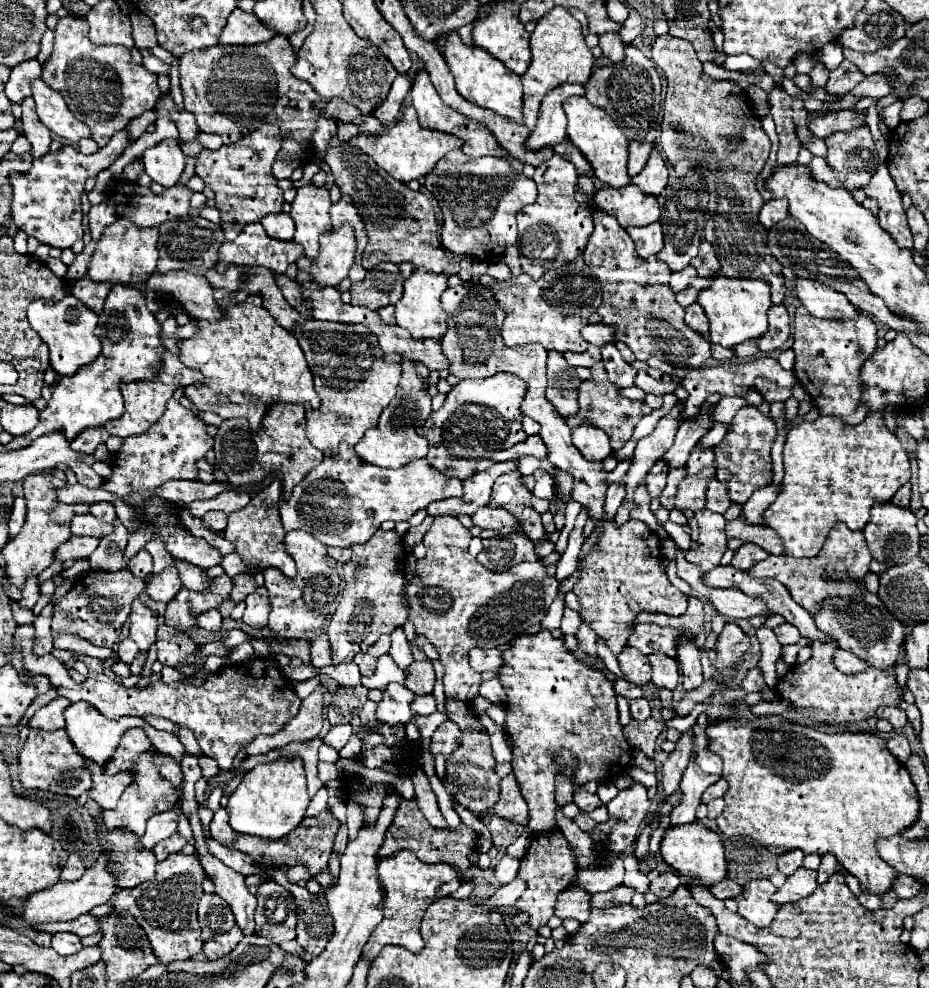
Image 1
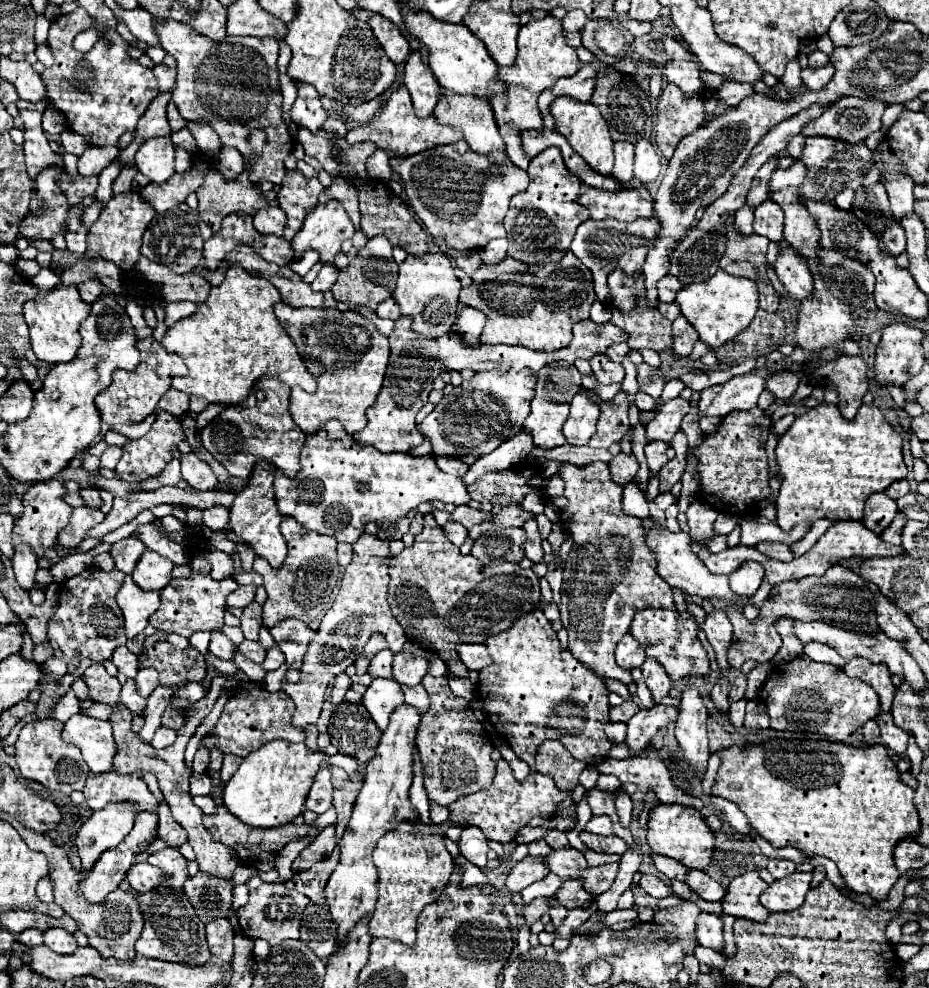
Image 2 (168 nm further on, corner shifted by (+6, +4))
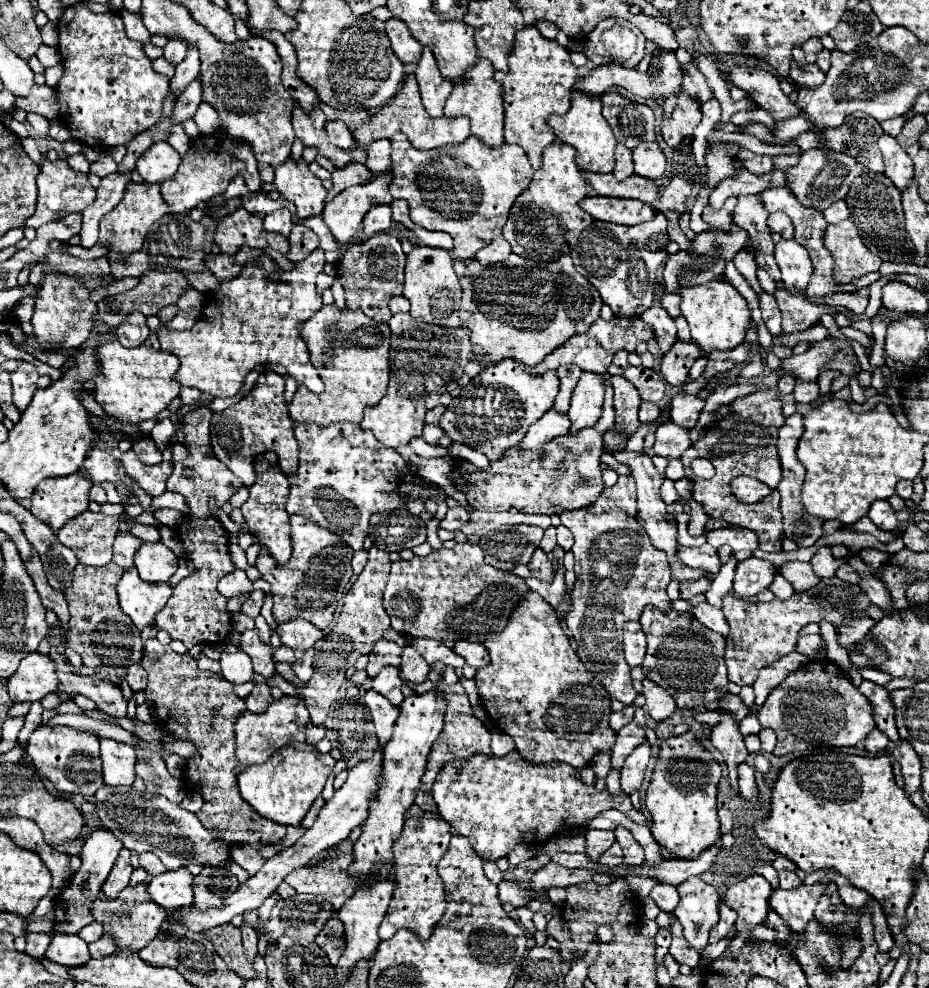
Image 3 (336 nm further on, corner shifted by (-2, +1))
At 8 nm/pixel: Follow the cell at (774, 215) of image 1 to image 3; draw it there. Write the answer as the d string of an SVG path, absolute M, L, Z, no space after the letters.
M772 213L768 217L768 225L774 233L778 233L782 239L792 239L794 237L794 229L792 229L792 221L788 221L788 217L784 217L784 213Z

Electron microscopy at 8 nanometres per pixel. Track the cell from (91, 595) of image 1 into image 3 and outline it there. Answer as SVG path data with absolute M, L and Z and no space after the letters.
M78 563L74 569L72 587L66 593L70 623L68 623L68 641L66 647L72 647L82 657L80 675L98 677L102 669L102 681L112 681L120 685L126 679L128 667L140 663L144 643L140 639L140 631L124 617L118 601L116 601L116 581L120 579L120 569L116 563L108 563L102 567L88 567Z

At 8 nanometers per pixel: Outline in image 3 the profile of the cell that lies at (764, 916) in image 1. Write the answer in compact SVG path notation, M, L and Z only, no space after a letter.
M750 875L736 885L732 885L726 895L724 903L738 913L736 929L738 937L730 941L728 949L740 953L740 945L744 945L744 937L748 937L748 929L754 929L764 921L768 915L768 899L772 895L770 883L762 875Z

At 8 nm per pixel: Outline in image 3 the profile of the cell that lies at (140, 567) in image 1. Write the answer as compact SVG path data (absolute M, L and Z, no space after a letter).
M118 533L114 539L114 563L118 563L122 569L128 569L128 565L134 565L134 553L142 545L142 541L130 533Z

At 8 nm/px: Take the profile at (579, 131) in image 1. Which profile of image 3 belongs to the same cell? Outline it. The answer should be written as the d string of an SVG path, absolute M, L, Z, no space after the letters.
M576 91L572 97L572 107L566 115L552 115L548 119L548 125L556 133L556 137L564 143L570 143L576 149L576 165L580 171L592 171L592 173L612 173L614 169L614 149L618 145L612 127L602 117L602 101L600 97L586 95Z

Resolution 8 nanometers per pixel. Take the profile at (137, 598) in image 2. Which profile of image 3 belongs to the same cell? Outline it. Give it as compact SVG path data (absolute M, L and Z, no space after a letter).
M130 567L118 581L116 593L120 599L120 609L142 631L146 625L154 623L154 615L166 605L168 597L172 595L172 587L168 583L142 581L138 571Z

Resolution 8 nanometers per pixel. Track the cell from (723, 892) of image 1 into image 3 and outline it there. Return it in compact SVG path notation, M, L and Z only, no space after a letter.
M690 877L680 883L678 893L680 903L674 915L684 927L684 937L694 949L704 949L708 945L710 929L718 923L720 897L716 889L700 877Z

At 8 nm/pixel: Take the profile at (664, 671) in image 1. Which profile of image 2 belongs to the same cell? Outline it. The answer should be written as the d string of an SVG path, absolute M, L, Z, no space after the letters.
M646 658L644 666L642 666L642 676L652 692L652 698L656 702L660 702L660 698L664 698L670 688L672 688L672 682L670 682L670 676L666 674L666 670L660 666L658 660L654 658Z

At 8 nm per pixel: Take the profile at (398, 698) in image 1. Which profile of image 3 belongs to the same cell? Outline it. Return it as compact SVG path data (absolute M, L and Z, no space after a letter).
M372 689L366 691L364 701L366 701L366 707L372 713L372 721L374 721L374 727L376 727L378 743L386 745L390 741L390 737L392 737L392 729L394 729L394 723L398 719L398 711L400 709L392 707L386 697L382 697L380 693L376 693Z

